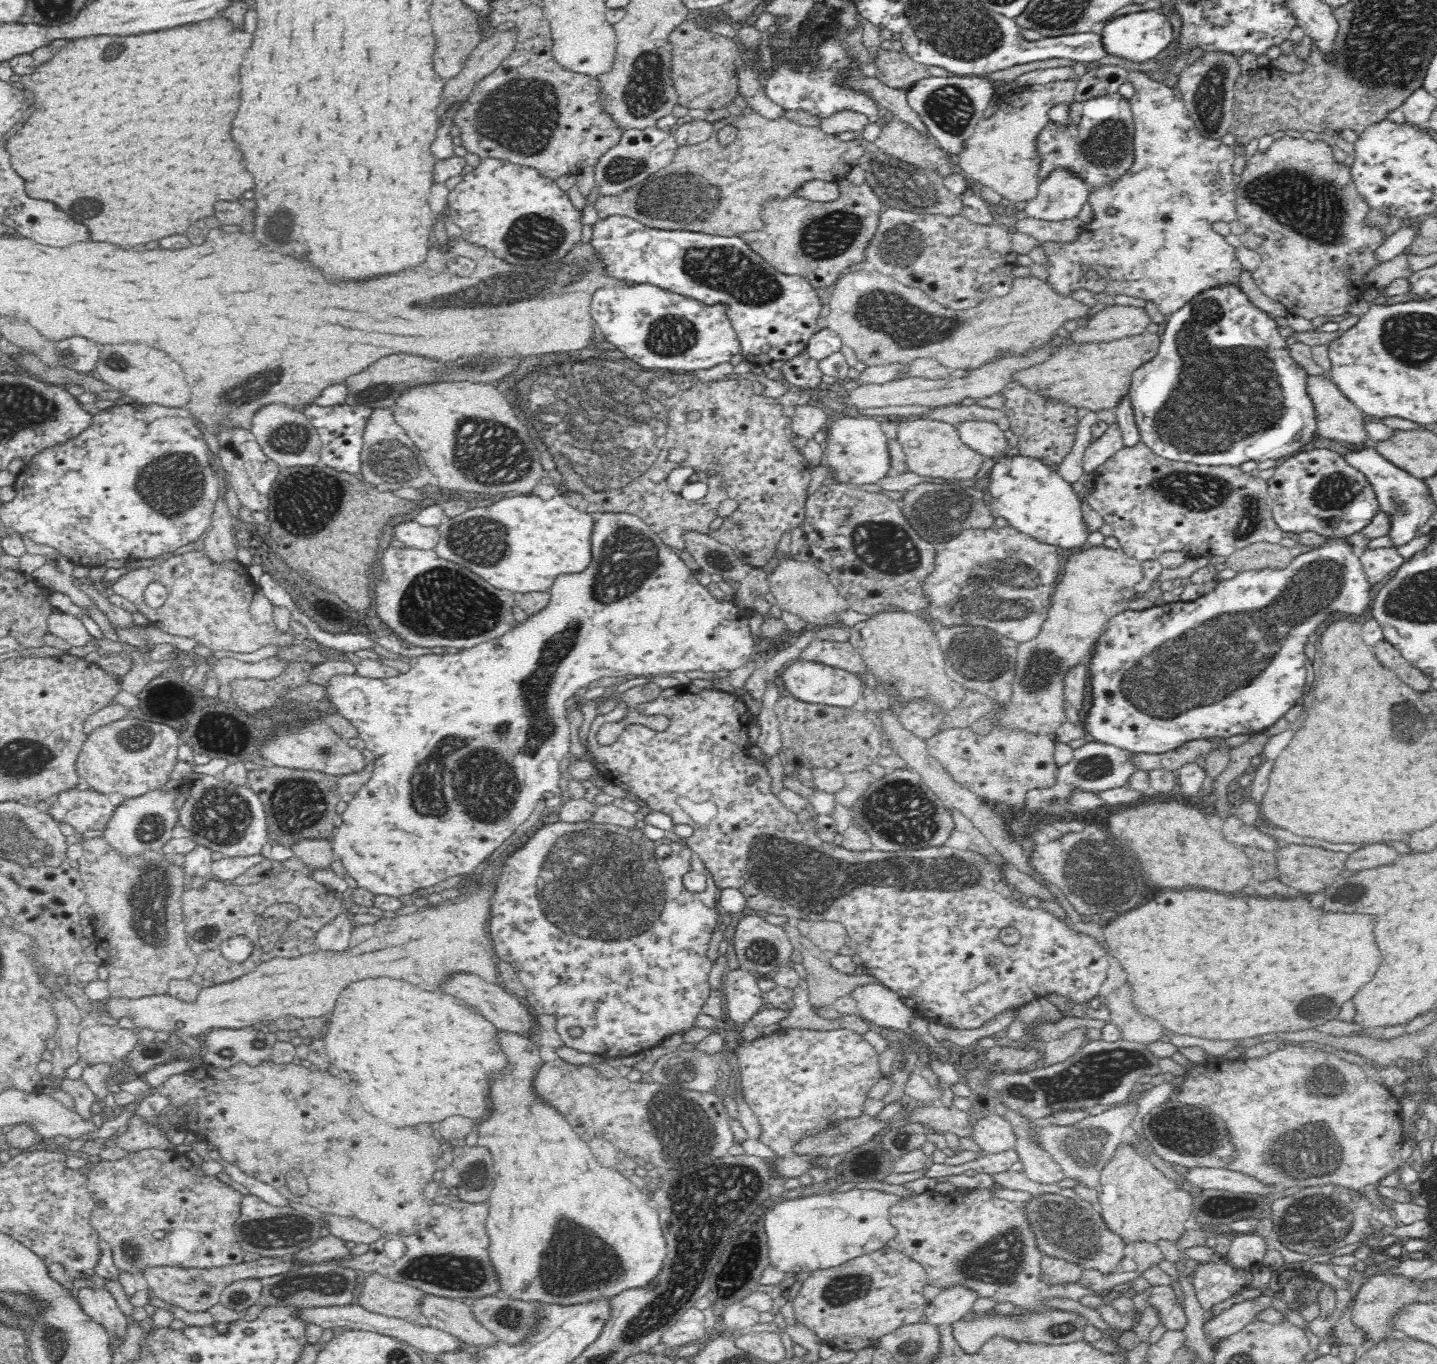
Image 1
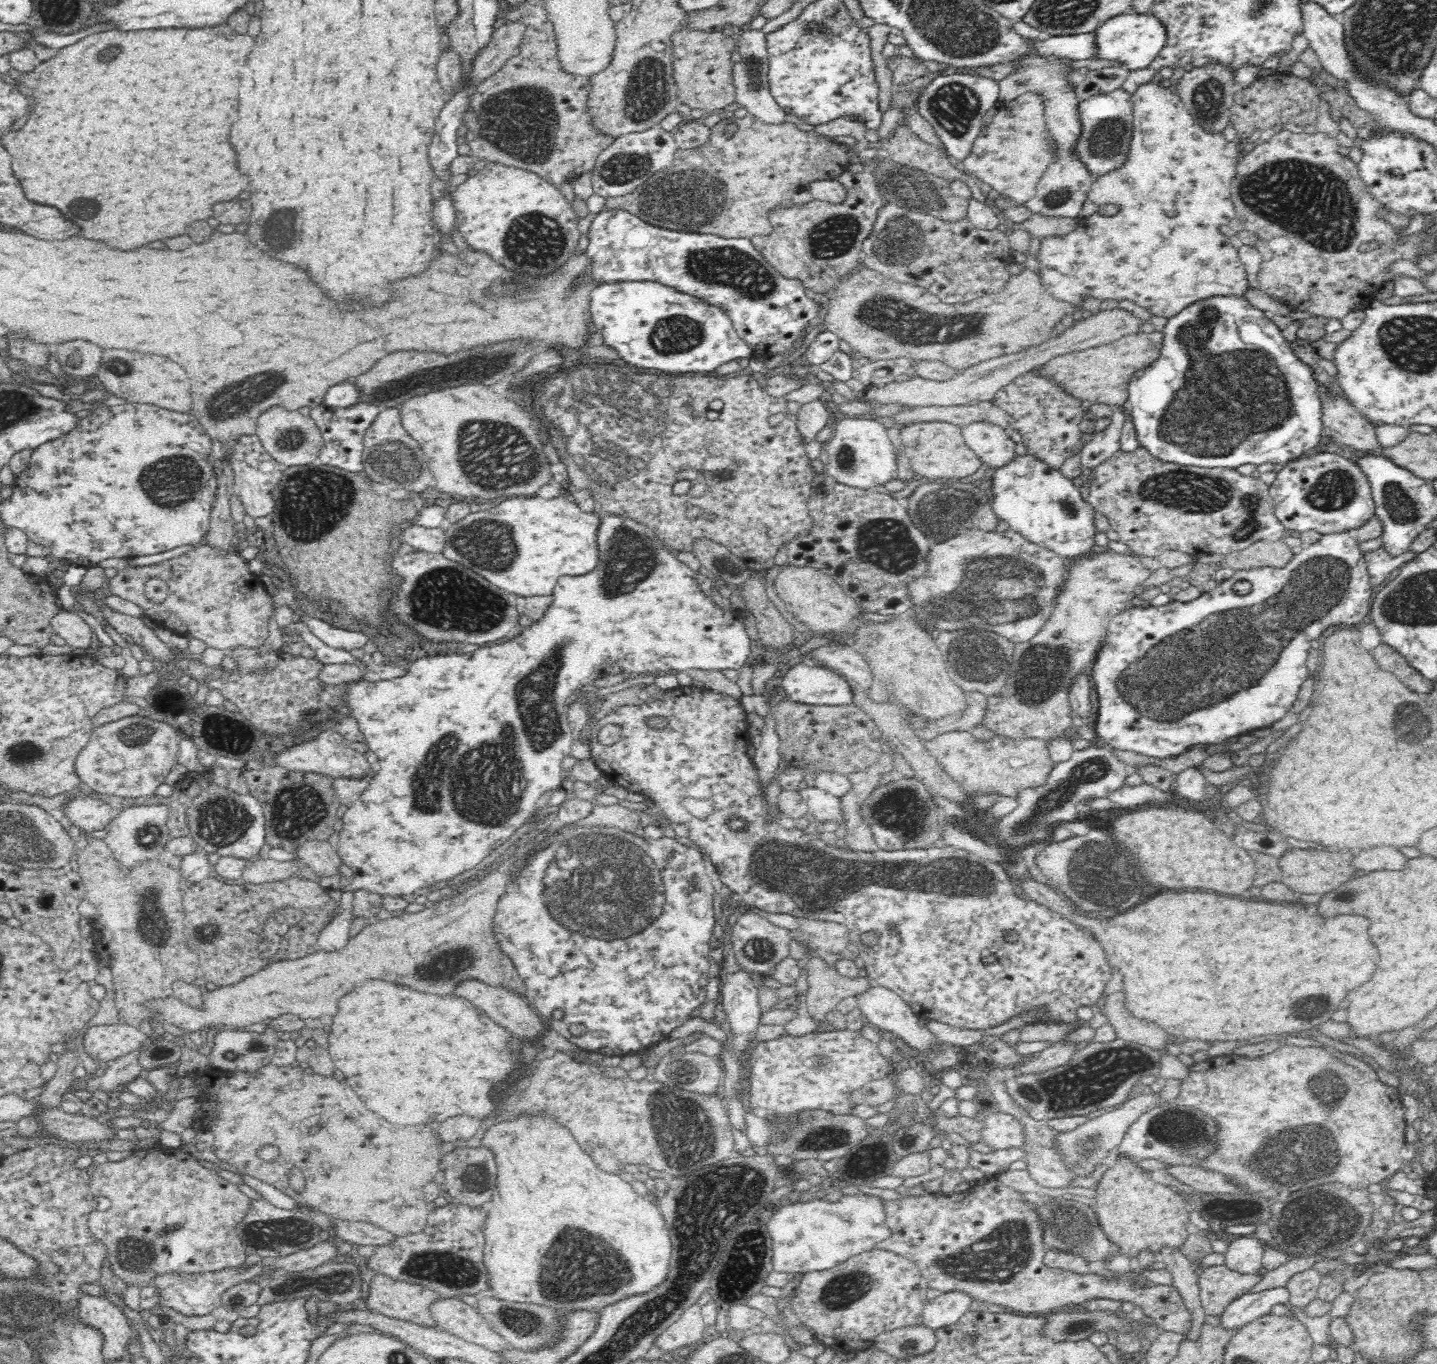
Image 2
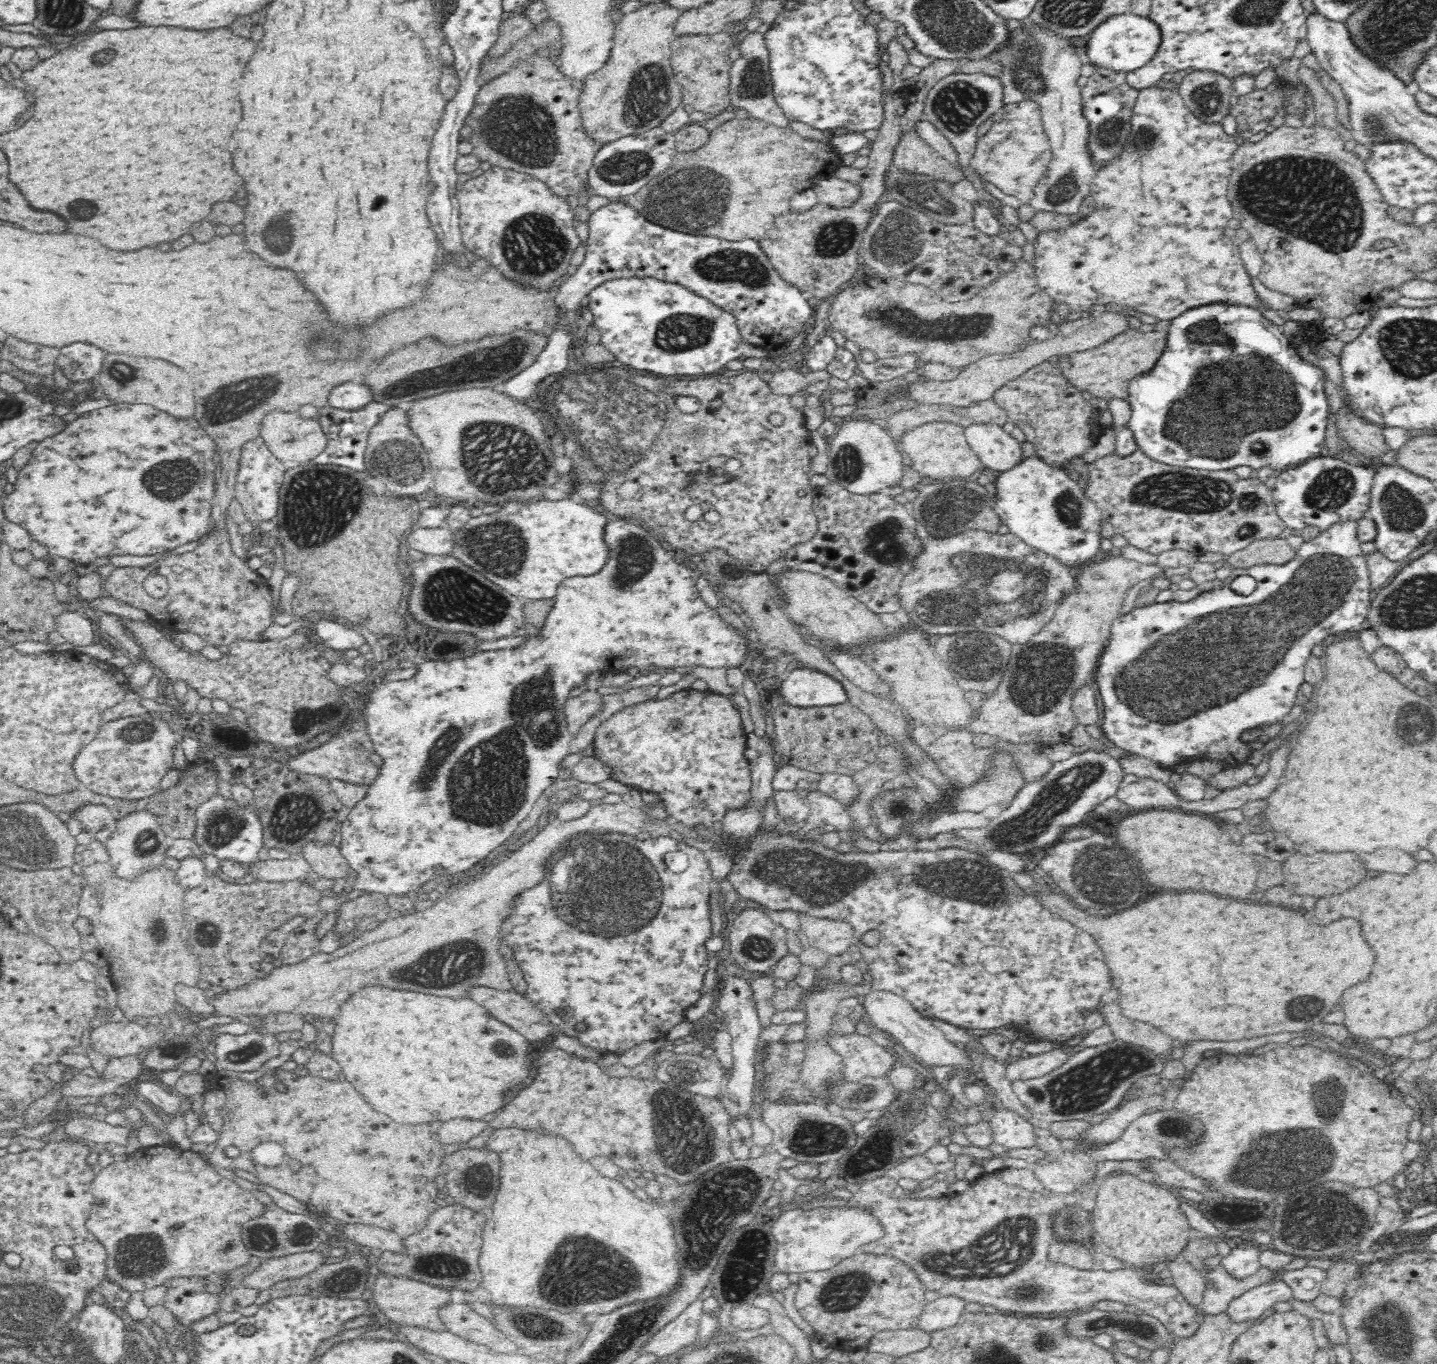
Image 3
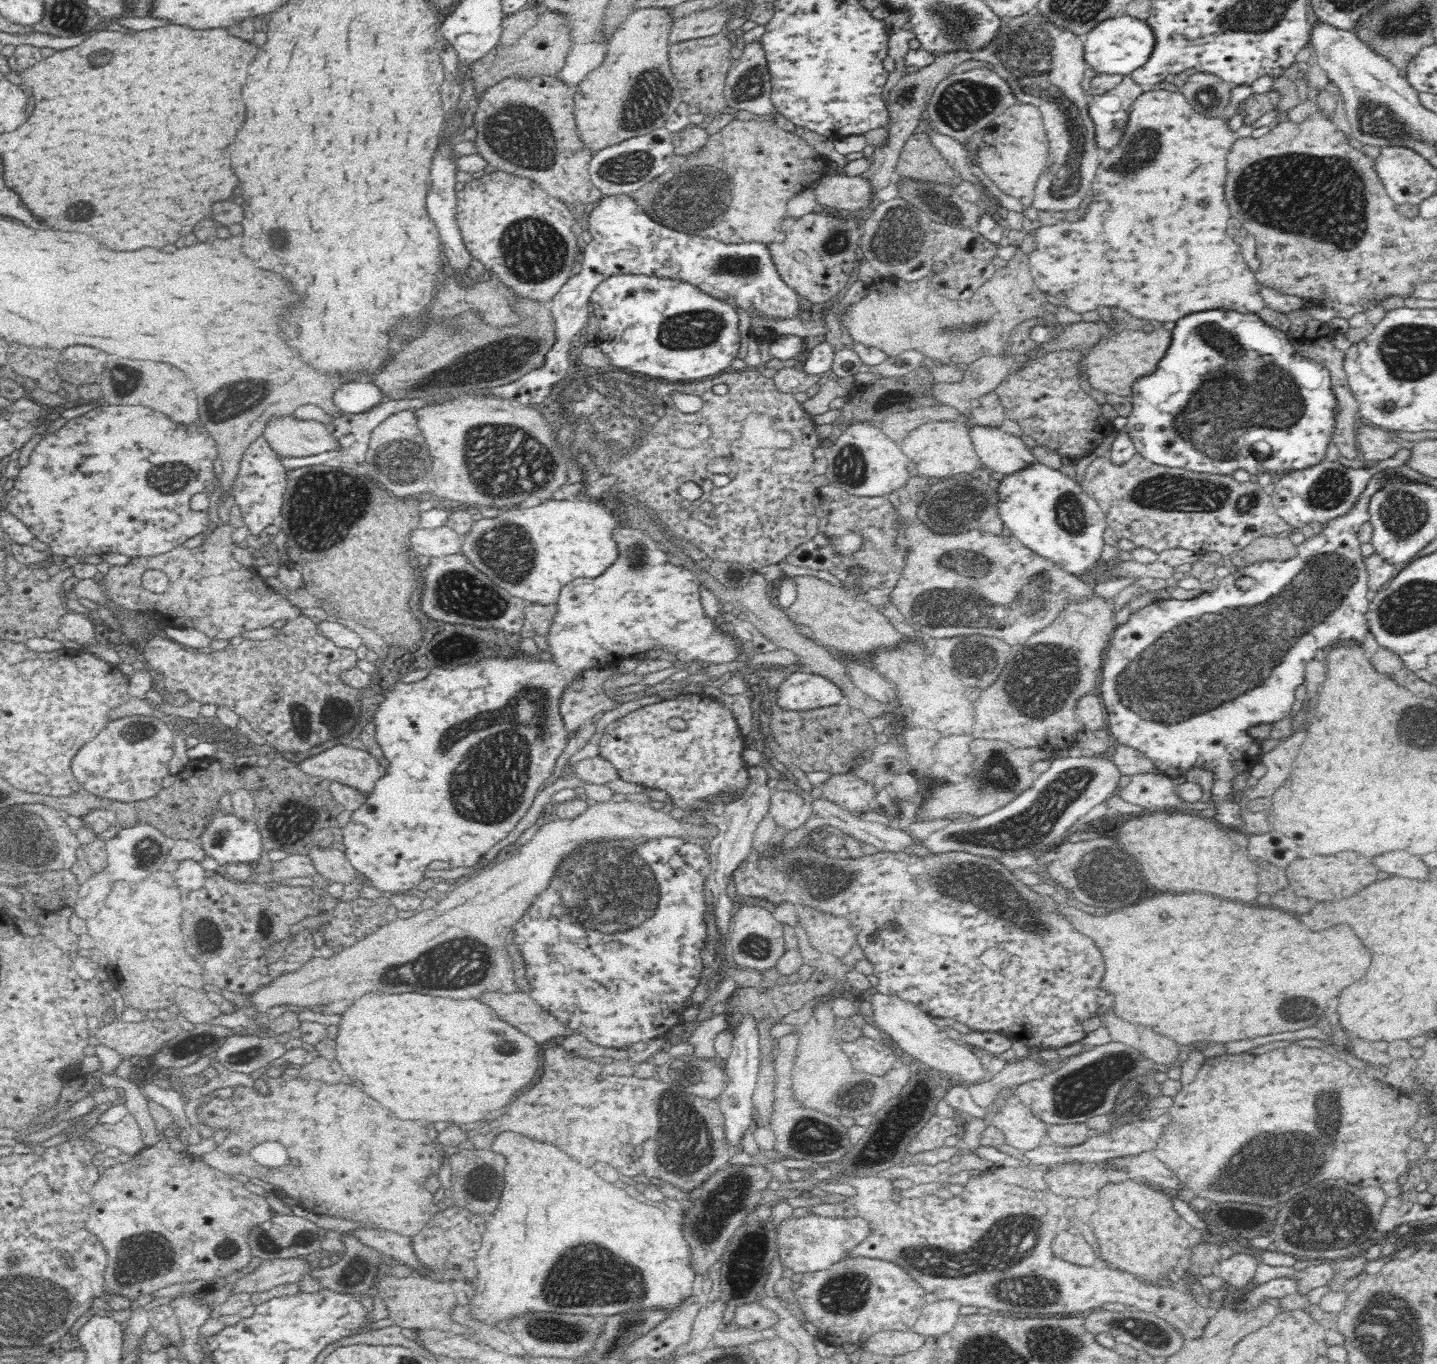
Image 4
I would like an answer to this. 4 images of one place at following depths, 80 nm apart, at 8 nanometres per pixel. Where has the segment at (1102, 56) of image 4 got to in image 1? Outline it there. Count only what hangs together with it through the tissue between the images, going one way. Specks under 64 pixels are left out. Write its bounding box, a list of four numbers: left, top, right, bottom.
[1099,10,1174,64]

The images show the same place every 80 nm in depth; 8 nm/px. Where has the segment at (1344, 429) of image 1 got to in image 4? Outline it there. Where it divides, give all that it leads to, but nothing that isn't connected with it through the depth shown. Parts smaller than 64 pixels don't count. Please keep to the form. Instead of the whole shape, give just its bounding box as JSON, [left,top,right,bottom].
[1356,420,1402,463]

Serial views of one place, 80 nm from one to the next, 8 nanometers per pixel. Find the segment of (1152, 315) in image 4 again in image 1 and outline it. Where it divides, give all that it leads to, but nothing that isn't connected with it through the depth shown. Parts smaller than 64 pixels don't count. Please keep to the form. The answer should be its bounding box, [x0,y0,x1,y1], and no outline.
[1041,70,1244,315]

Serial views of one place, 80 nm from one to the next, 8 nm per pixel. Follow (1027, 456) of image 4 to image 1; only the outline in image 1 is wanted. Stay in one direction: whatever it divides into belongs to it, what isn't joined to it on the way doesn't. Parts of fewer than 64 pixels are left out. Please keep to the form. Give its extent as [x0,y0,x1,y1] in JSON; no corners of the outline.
[956,420,1009,461]

